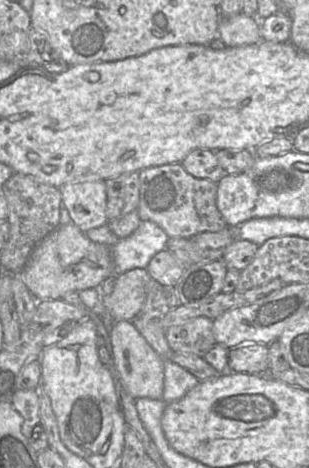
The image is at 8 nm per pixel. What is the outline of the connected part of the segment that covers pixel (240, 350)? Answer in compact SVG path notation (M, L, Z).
M248 343L230 349L228 371L247 374L269 371L269 345Z

